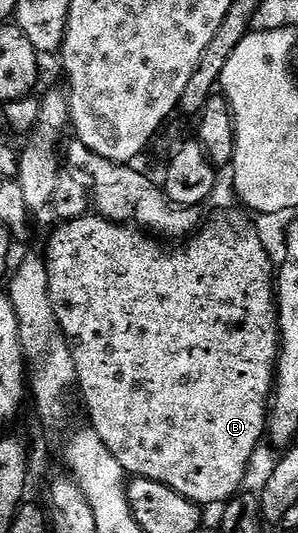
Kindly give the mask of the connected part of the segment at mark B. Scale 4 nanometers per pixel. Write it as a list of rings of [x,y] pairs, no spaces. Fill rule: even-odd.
[[[245,212],[242,213],[222,213],[215,221],[207,220],[185,242],[186,249],[166,249],[161,253],[154,242],[157,240],[147,235],[141,228],[108,221],[97,215],[61,222],[57,226],[59,229],[51,235],[46,249],[44,248],[52,307],[59,325],[62,326],[62,334],[66,336],[66,342],[72,351],[78,376],[76,389],[77,392],[82,392],[82,401],[86,404],[87,415],[90,416],[89,428],[94,429],[96,435],[100,435],[100,439],[104,439],[104,447],[112,451],[112,455],[120,463],[120,467],[126,469],[127,474],[164,483],[200,507],[218,504],[221,506],[231,497],[237,497],[243,488],[242,480],[250,469],[250,460],[253,459],[258,444],[266,437],[268,406],[272,401],[276,376],[280,344],[276,277],[272,272],[272,265],[270,269],[270,257],[266,254],[257,231],[250,226],[251,218]]]

